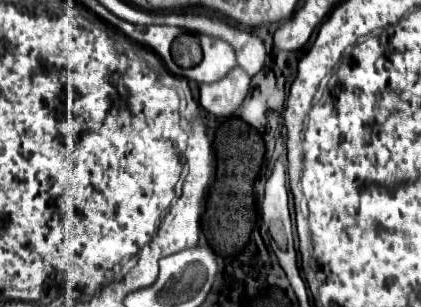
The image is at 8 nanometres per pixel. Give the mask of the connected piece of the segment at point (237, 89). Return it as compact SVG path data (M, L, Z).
M233 68L223 80L201 86L199 104L213 116L231 116L249 92L251 78L241 70Z

